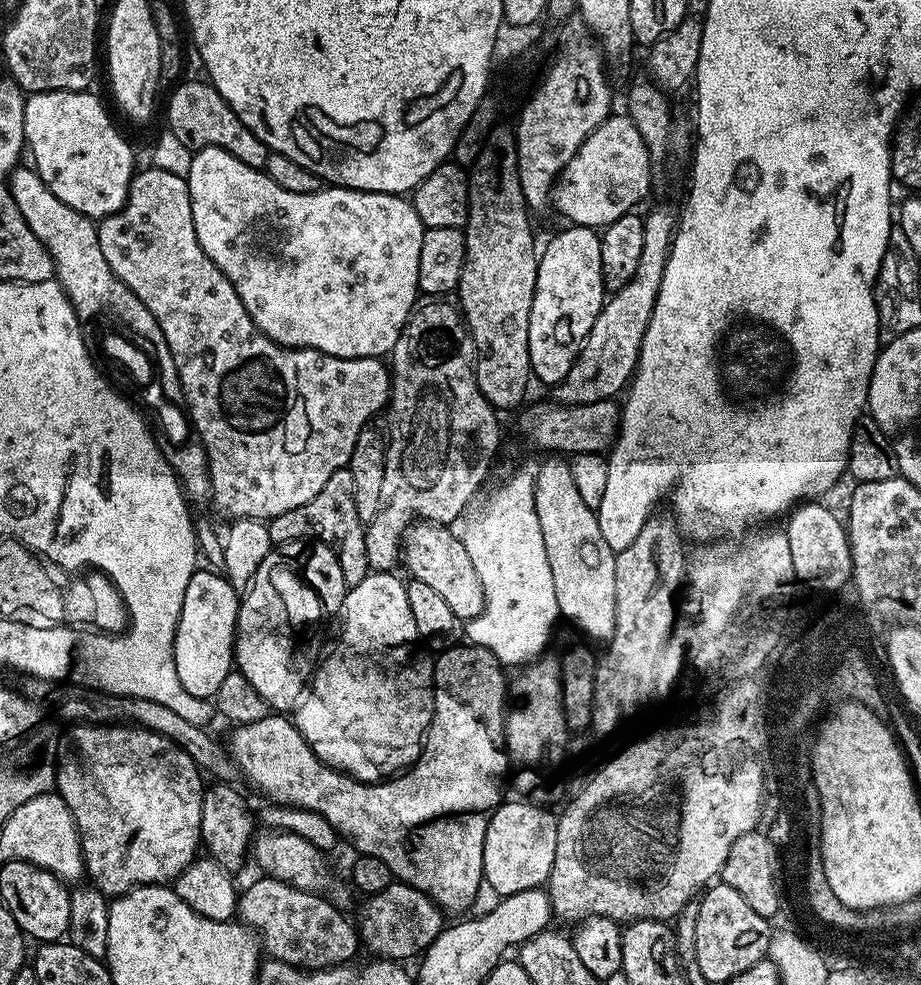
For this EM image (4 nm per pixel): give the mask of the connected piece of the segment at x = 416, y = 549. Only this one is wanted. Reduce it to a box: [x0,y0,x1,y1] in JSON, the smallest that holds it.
[402,520,484,621]

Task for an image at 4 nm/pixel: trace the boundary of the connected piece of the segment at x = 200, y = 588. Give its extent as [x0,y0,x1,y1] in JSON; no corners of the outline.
[175,568,240,699]

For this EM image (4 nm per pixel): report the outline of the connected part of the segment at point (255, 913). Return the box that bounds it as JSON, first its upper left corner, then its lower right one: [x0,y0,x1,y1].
[238,874,361,968]

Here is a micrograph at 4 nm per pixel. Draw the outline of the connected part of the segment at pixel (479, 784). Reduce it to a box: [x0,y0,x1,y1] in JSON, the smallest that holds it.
[226,642,510,913]

